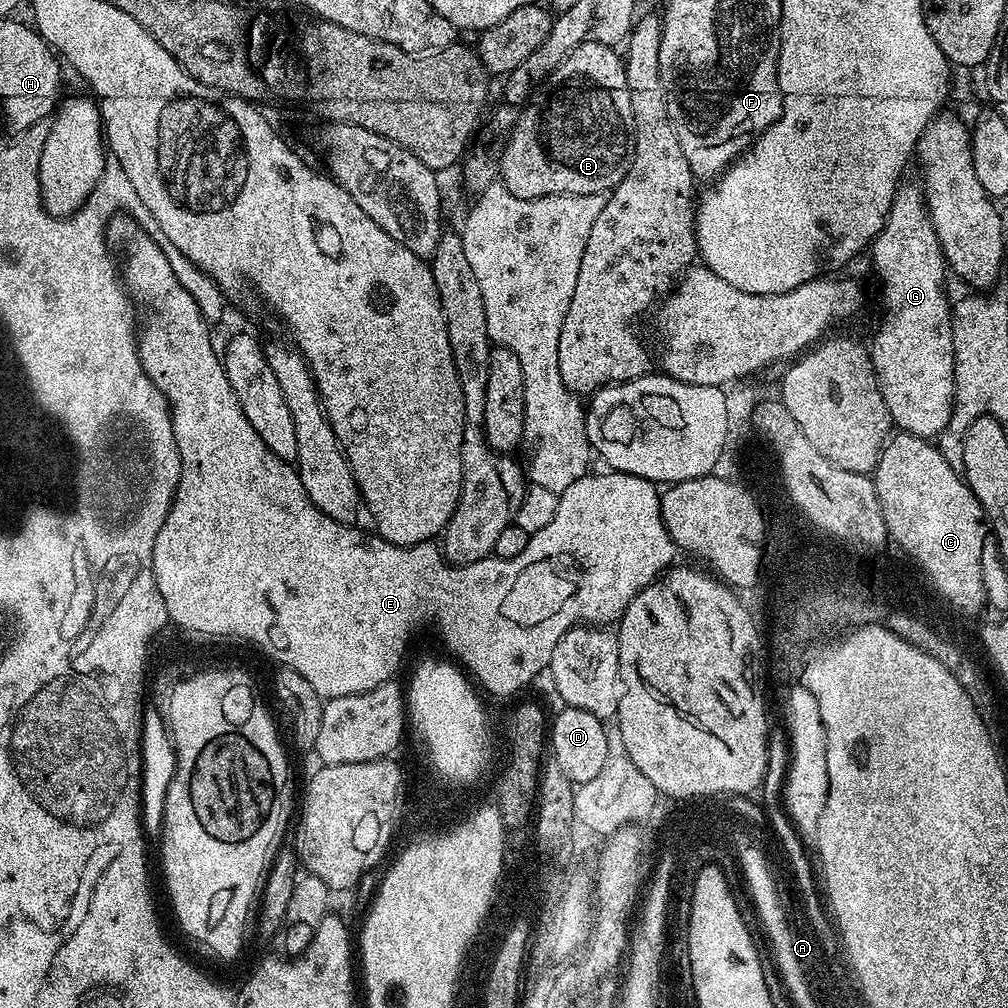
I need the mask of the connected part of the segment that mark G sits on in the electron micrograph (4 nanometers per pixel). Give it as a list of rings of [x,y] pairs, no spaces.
[[[904,182],[896,189],[894,202],[888,211],[888,217],[884,220],[882,230],[870,245],[871,252],[872,268],[876,271],[877,278],[880,279],[880,292],[884,295],[884,317],[881,318],[880,325],[876,328],[876,337],[873,338],[872,344],[870,343],[870,355],[878,378],[878,386],[882,390],[882,398],[886,402],[886,410],[890,414],[893,425],[899,431],[921,436],[924,440],[932,440],[939,437],[940,433],[946,430],[956,401],[956,367],[954,366],[954,338],[952,337],[954,308],[953,305],[948,305],[948,300],[944,297],[944,272],[946,273],[944,255],[942,254],[942,246],[938,242],[938,234],[928,217],[928,205],[924,203],[924,194],[919,183],[908,184],[908,182]]]

